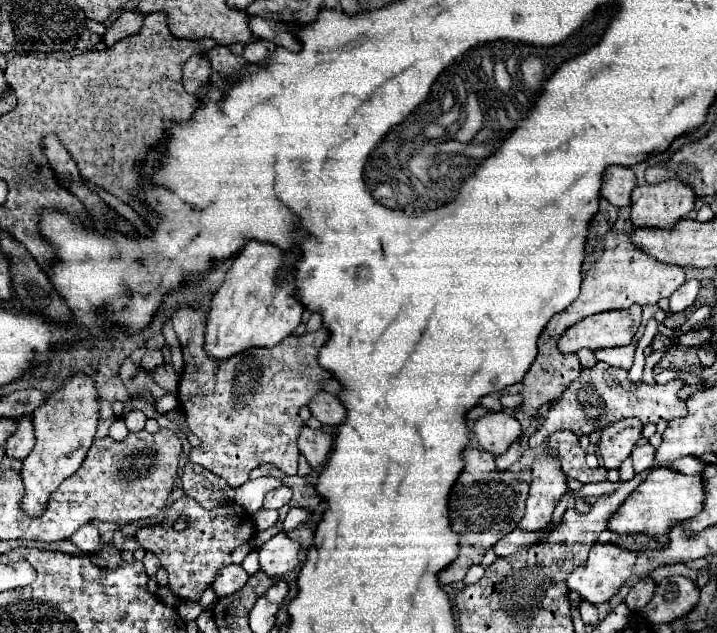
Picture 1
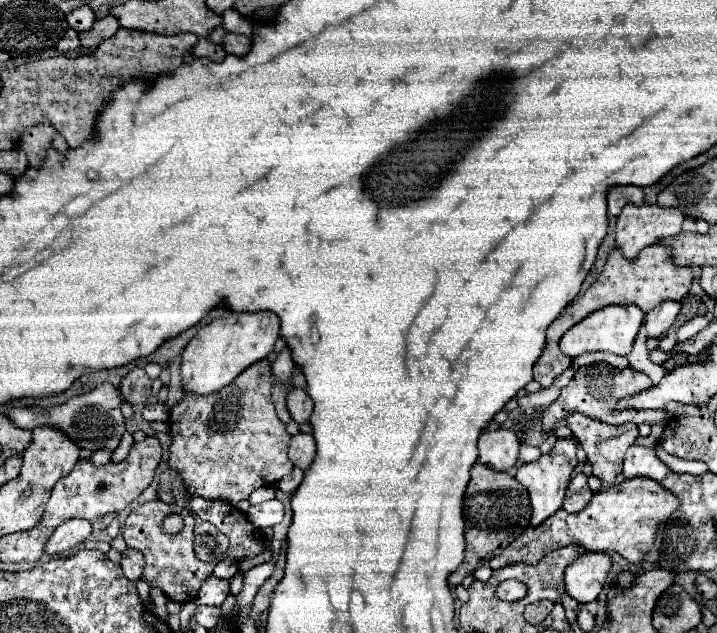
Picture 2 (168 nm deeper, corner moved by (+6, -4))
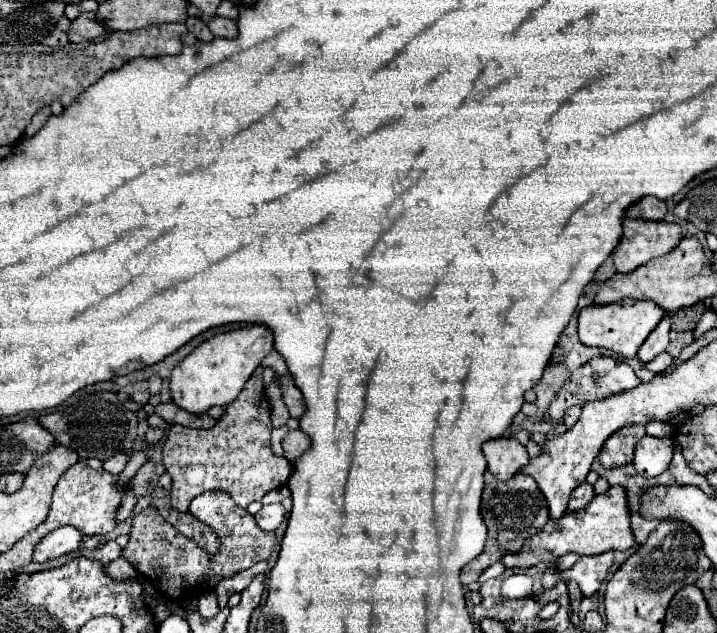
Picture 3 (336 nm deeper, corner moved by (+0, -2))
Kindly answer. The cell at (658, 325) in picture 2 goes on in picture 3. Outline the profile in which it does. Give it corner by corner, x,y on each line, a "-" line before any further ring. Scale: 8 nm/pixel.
665,314
661,318
661,322
655,326
655,330
649,334
649,338
643,342
637,356
645,362
651,362
657,354
665,352
665,348
669,344
669,330
671,330
671,314

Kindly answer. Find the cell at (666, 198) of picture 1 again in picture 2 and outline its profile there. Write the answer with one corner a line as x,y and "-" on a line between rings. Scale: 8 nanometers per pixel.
627,204
617,216
617,248
627,260
635,260
645,246
681,232
685,216
677,208

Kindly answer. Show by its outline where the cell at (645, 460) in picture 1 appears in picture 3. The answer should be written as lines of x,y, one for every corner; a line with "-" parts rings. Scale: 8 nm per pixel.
645,436
635,446
633,466
645,478
655,478
667,470
673,458
673,440
671,438
653,438

